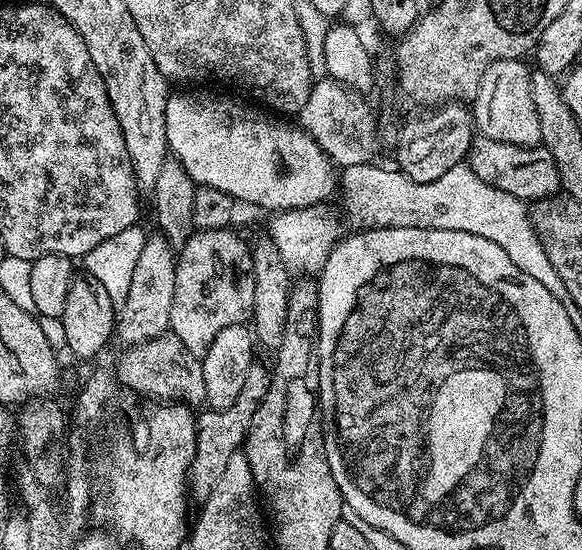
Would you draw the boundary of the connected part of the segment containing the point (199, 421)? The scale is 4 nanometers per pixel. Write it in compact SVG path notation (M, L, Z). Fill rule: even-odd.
M259 361L252 362L233 405L225 409L203 409L196 414L195 456L191 458L191 467L185 480L190 498L194 502L196 499L196 504L201 505L209 497L209 493L213 493L213 485L217 485L221 473L225 473L225 464L229 461L229 457L242 448L249 425L253 421L253 413L257 413L270 384L271 375L268 368L266 366L263 368Z

